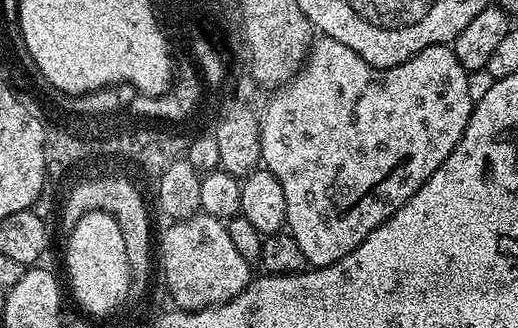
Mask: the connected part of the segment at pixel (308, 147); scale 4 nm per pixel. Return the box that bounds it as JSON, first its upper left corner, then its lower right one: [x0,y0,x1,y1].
[260,35,474,268]

